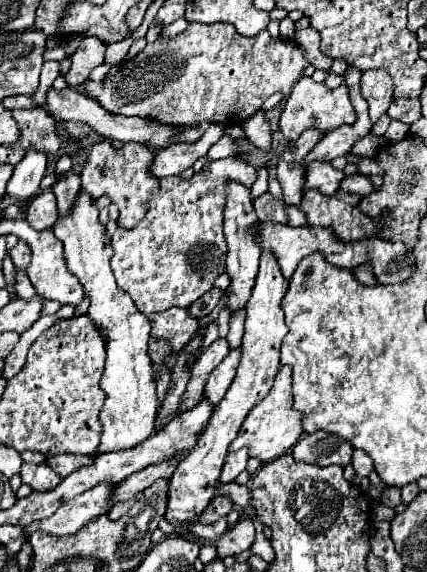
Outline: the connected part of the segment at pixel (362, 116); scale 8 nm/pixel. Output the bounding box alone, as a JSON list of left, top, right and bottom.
[307,66,373,163]

